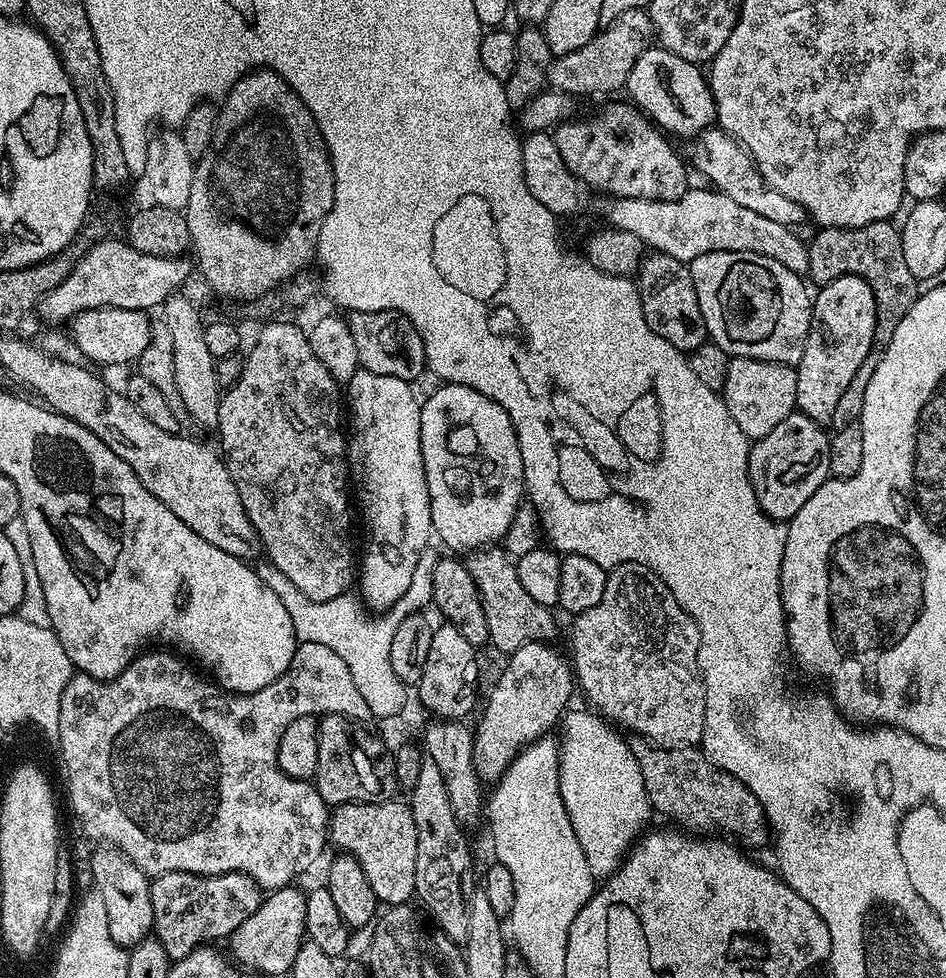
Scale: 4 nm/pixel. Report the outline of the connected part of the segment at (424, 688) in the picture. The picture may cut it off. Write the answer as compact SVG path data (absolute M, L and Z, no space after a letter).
M447 622L441 625L432 633L430 654L426 654L426 666L422 669L418 691L425 710L433 712L433 717L460 720L476 704L476 683L480 680L475 664L477 649L462 638L462 630Z

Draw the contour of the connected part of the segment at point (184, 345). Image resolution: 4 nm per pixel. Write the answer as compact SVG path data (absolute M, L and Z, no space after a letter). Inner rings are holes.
M173 294L164 301L162 311L164 311L163 323L170 330L170 338L174 346L174 382L178 386L178 394L184 403L185 413L193 416L204 428L215 429L219 422L219 404L221 399L221 389L216 382L216 370L214 367L214 357L206 347L206 338L204 337L205 317L200 317L200 312L187 300L184 294Z

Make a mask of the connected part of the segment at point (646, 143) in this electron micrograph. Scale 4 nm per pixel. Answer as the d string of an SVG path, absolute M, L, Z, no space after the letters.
M627 107L628 108L604 108L597 116L588 116L585 120L569 118L565 120L564 123L556 125L554 129L554 139L558 146L558 154L562 156L562 162L575 174L576 179L580 181L581 185L588 187L589 184L590 187L597 188L600 192L609 192L609 197L612 198L617 196L621 196L622 198L646 198L647 200L677 200L678 198L682 198L682 194L688 191L690 187L690 181L688 181L689 169L686 167L686 164L686 169L684 169L684 164L680 161L679 154L668 145L669 137L667 135L664 135L658 128L649 123L635 107Z

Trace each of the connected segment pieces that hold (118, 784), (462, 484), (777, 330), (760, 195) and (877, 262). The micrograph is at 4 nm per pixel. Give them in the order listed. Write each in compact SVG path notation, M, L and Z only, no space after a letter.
M299 641L294 650L294 658L290 658L290 666L270 686L262 686L257 692L230 692L220 687L211 679L203 680L196 672L191 672L179 655L168 650L148 650L131 660L113 680L96 680L92 676L74 674L62 690L62 706L58 710L58 734L55 743L60 743L60 760L64 763L64 776L68 779L68 800L72 803L72 812L84 832L92 840L100 840L105 845L119 848L149 877L160 876L163 872L189 872L195 876L222 876L226 872L238 872L248 877L261 889L275 890L289 887L295 876L300 876L320 856L320 851L330 840L330 808L318 794L315 783L304 778L297 778L280 768L278 750L282 742L282 734L286 734L286 726L299 716L347 716L364 718L369 715L368 707L362 694L358 694L358 686L354 686L354 678L350 678L350 669L346 662L330 650L330 646L322 646L322 642Z
M445 383L427 401L423 401L420 410L420 441L422 442L422 454L424 455L424 469L426 470L426 482L430 490L430 514L432 515L432 531L435 539L441 540L448 548L453 548L456 554L471 554L477 550L483 550L497 542L503 541L506 530L510 530L510 522L514 522L514 514L518 506L525 499L524 471L522 470L522 450L518 446L518 434L512 425L510 414L498 402L486 398L478 390L466 387L465 384Z
M730 250L698 254L698 258L688 264L688 273L692 275L694 290L698 294L698 306L702 310L711 343L718 345L729 357L745 356L789 366L800 363L812 321L813 301L810 292L808 296L809 285L802 279L801 273L786 270L782 262L757 252Z
M709 126L691 141L691 167L705 176L707 183L715 191L726 194L726 198L734 198L738 206L746 206L746 210L754 210L754 214L762 214L766 218L774 218L774 222L788 224L791 216L798 212L793 200L766 187L765 177L760 175L752 156L734 137L724 133L719 126Z
M876 220L861 228L820 228L817 236L808 244L806 276L813 285L823 286L843 276L861 276L876 299L872 349L870 354L866 354L862 366L858 366L854 378L850 378L850 386L846 386L846 394L842 394L834 410L831 422L833 429L845 428L859 421L866 398L866 386L870 386L870 378L874 378L874 370L878 370L878 362L884 356L884 348L894 338L898 322L906 318L906 310L914 306L918 295L918 281L914 274L910 274L910 266L906 266L906 254L902 254L900 228L894 225L887 220Z

